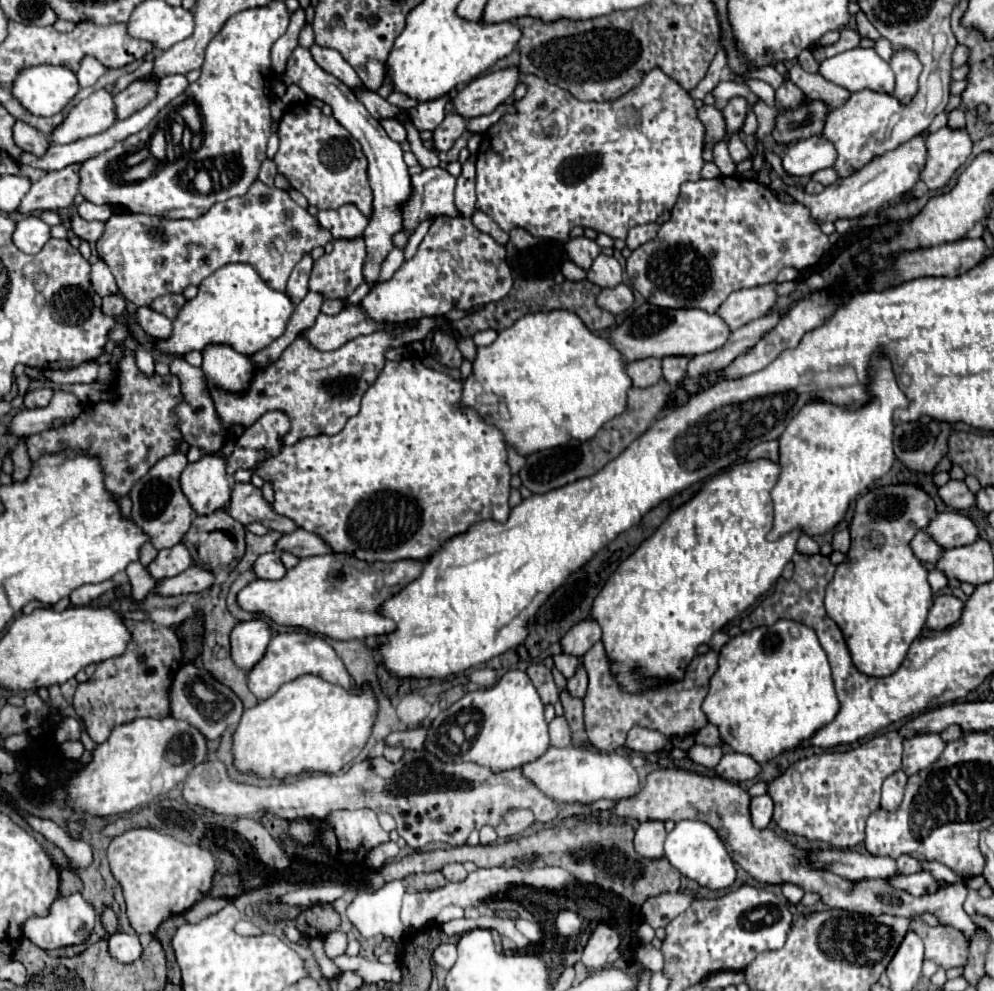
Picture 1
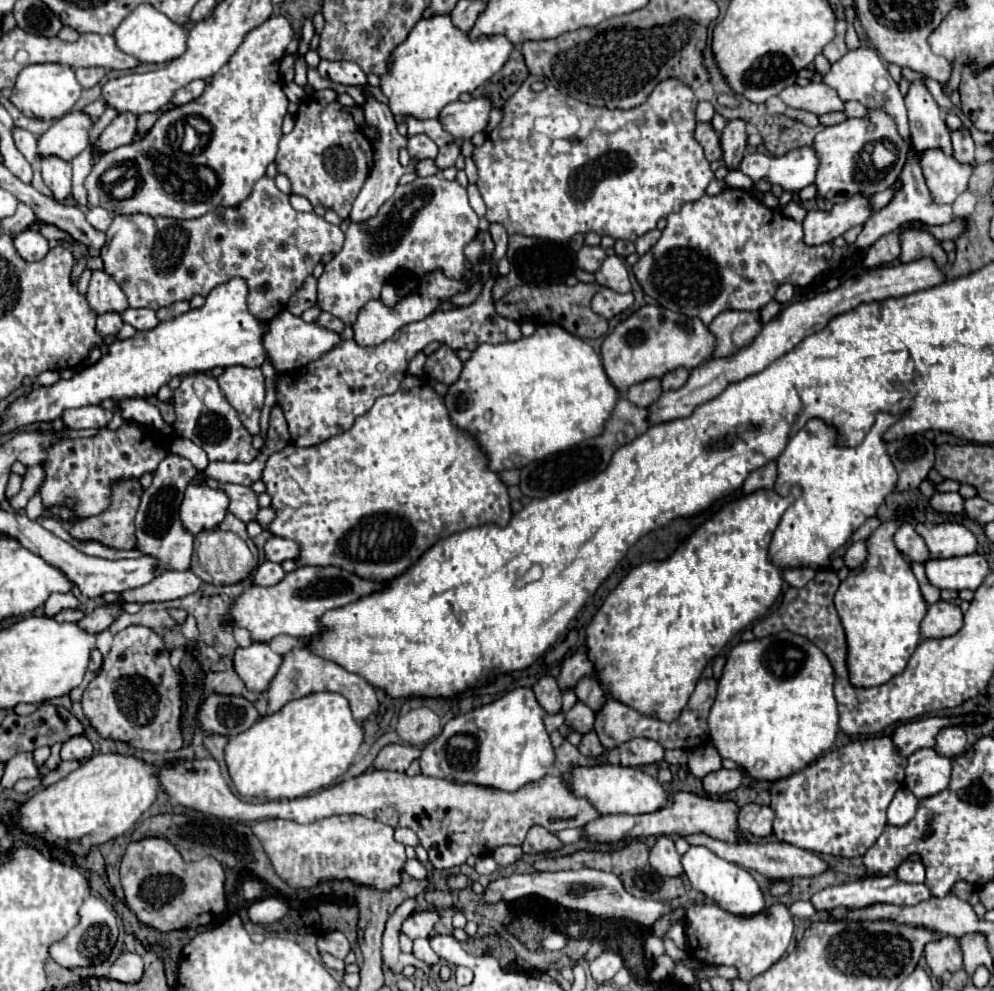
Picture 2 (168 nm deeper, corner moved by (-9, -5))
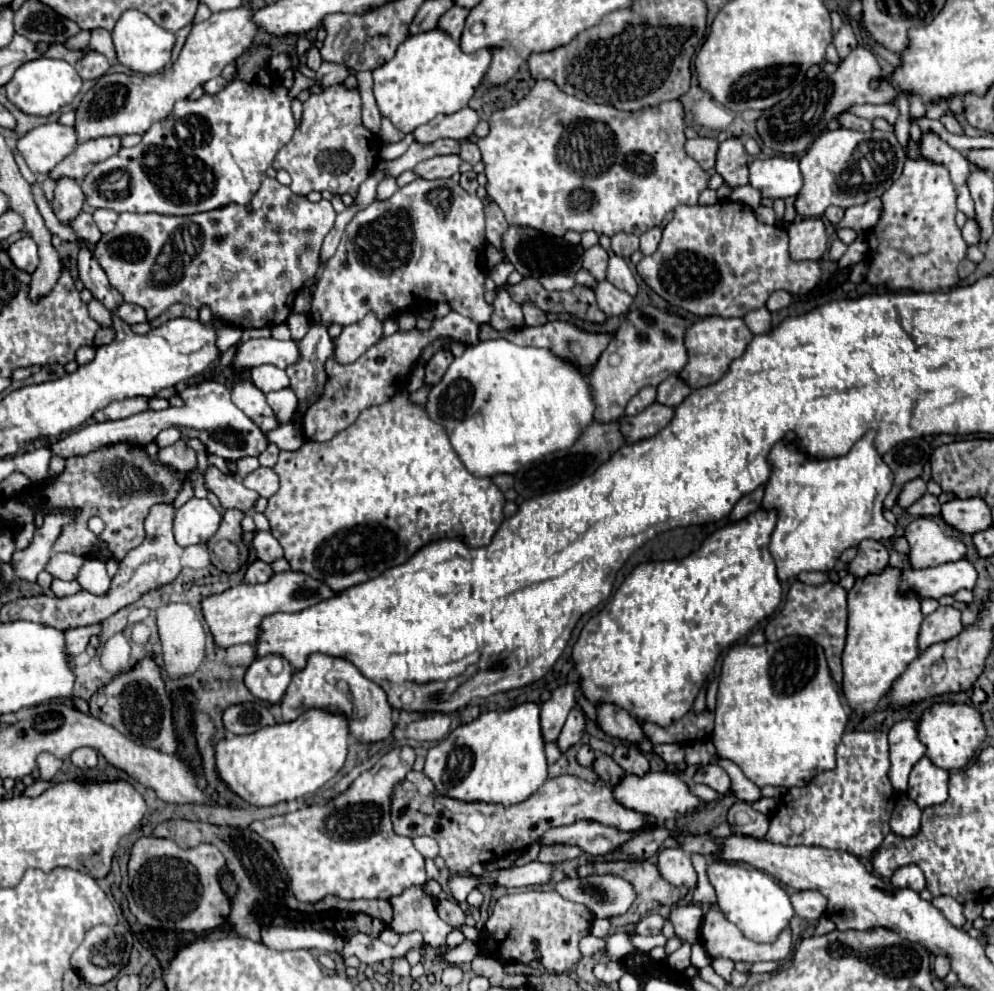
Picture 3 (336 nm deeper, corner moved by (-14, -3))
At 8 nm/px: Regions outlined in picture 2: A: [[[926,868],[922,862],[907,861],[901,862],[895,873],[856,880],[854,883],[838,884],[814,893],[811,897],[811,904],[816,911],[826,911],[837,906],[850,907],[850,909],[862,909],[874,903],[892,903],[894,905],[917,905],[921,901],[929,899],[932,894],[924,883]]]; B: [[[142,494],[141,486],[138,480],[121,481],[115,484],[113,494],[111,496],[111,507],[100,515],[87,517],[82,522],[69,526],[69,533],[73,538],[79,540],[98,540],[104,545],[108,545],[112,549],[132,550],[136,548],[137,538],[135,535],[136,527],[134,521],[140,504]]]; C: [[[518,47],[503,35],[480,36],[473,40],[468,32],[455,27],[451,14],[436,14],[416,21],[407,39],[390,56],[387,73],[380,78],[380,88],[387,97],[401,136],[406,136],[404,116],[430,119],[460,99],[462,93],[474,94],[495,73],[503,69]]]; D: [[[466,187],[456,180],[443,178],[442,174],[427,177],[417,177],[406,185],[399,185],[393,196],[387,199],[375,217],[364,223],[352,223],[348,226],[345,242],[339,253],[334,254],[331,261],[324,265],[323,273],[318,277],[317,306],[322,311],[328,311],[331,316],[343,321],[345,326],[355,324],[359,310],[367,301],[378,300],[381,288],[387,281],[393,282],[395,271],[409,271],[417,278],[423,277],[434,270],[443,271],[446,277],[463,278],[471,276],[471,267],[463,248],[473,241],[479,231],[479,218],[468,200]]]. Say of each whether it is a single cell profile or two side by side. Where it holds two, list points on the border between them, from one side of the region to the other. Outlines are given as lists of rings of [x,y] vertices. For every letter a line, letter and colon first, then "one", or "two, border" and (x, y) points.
A: two, border (895, 873), (901, 880), (906, 882), (923, 882)
B: one
C: one
D: one

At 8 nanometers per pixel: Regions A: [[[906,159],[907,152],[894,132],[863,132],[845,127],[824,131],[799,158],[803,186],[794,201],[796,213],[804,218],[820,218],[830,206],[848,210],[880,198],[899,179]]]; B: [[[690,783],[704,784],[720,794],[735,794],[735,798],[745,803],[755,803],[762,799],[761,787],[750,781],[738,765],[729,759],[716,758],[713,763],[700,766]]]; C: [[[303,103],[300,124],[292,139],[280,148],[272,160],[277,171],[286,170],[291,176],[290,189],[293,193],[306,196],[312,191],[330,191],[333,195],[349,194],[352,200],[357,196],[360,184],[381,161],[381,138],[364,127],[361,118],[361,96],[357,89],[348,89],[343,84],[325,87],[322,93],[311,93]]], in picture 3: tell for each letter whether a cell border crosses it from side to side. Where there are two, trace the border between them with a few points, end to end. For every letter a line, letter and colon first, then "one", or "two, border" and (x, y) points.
A: one
B: two, border (716, 760), (717, 764), (731, 781), (733, 790)
C: one

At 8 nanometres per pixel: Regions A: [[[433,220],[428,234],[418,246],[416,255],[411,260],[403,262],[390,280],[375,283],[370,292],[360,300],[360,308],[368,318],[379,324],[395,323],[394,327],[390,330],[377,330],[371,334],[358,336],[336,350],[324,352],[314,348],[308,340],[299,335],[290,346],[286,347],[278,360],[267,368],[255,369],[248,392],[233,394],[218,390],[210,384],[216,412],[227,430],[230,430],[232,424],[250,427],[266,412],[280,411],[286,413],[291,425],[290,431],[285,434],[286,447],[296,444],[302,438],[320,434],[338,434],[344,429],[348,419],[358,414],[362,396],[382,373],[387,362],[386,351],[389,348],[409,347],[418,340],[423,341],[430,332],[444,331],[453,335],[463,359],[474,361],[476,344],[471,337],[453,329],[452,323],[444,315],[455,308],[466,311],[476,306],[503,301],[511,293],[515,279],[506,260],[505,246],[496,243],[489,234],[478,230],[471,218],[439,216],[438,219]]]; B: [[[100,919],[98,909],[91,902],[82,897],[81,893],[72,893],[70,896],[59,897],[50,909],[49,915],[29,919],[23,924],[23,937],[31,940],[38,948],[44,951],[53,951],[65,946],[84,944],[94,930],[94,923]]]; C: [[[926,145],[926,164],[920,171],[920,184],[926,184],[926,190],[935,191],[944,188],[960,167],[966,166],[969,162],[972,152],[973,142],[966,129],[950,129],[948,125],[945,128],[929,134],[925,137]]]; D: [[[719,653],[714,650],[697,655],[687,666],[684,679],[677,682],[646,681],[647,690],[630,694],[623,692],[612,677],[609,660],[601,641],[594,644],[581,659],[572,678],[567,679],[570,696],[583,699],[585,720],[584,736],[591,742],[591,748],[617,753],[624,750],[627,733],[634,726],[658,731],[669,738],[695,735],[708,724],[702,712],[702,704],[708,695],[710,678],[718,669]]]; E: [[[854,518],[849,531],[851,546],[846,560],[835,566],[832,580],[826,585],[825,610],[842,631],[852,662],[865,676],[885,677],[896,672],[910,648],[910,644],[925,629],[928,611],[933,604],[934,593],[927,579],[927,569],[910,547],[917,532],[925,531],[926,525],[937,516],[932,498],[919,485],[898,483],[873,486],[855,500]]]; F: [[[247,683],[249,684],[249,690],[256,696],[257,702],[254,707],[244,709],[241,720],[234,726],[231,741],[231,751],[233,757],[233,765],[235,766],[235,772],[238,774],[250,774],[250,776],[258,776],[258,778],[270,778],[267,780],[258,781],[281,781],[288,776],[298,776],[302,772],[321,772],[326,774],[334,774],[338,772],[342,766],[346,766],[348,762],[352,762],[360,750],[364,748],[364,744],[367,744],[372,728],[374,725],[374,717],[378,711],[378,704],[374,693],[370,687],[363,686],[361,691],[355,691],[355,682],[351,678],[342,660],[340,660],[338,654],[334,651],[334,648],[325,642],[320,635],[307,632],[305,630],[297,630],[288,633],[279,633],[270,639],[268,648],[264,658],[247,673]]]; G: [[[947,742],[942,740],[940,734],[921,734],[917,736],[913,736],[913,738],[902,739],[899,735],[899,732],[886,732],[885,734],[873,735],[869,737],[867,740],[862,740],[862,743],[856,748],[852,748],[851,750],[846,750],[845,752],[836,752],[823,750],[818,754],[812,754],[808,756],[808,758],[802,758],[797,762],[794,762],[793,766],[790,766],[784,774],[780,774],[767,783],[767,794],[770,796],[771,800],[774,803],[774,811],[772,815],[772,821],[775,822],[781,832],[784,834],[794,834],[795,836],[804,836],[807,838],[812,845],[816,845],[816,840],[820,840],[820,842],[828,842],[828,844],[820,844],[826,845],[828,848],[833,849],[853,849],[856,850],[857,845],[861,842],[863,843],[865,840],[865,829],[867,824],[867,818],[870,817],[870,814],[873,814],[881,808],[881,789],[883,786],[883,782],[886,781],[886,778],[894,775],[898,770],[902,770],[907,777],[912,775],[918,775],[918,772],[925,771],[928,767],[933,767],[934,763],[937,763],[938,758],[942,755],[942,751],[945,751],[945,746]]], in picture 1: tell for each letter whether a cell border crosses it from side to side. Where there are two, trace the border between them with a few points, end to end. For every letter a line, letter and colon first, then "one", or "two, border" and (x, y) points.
A: two, border (443, 315), (424, 316), (411, 322), (395, 324)
B: one
C: one
D: two, border (582, 662), (582, 667), (586, 672), (588, 680), (583, 699)
E: one
F: two, border (353, 690), (331, 683), (319, 675), (305, 673), (284, 683), (272, 695), (259, 701)
G: two, border (903, 739), (902, 754), (901, 768)

